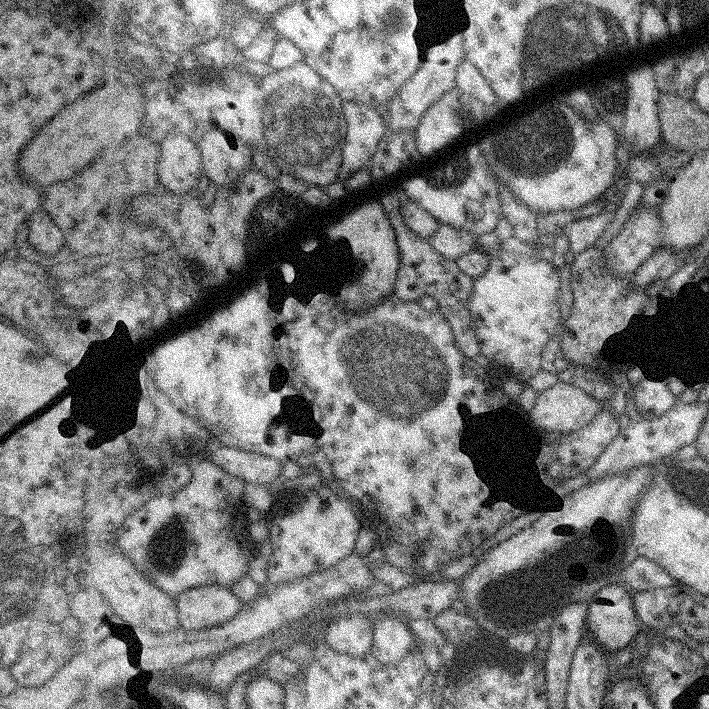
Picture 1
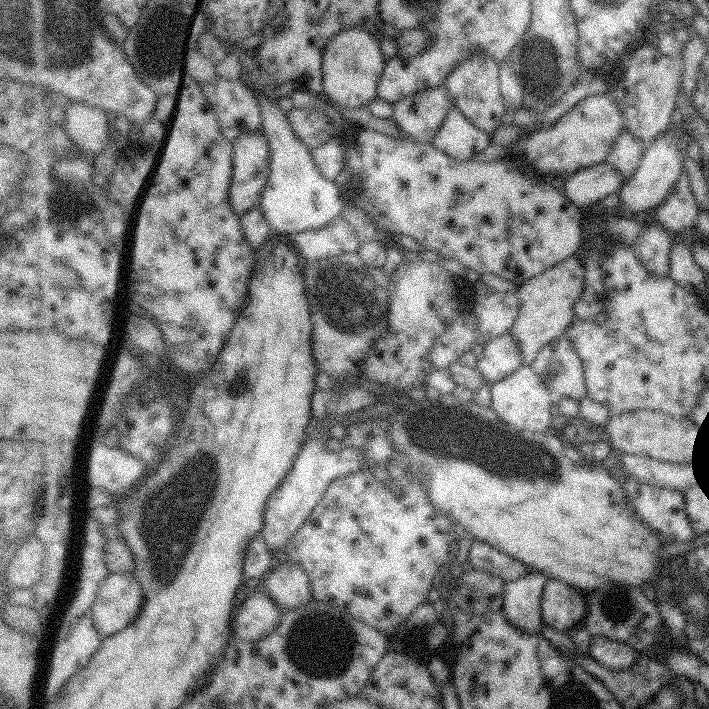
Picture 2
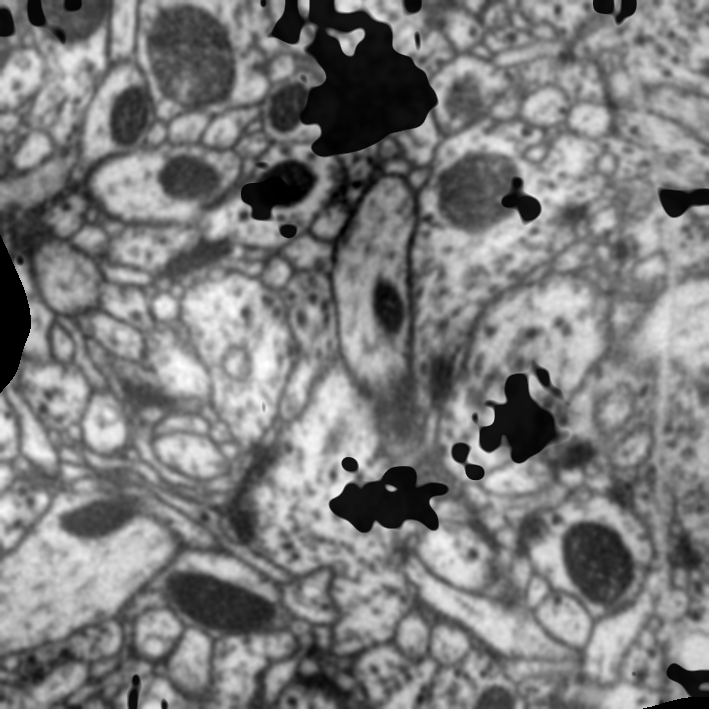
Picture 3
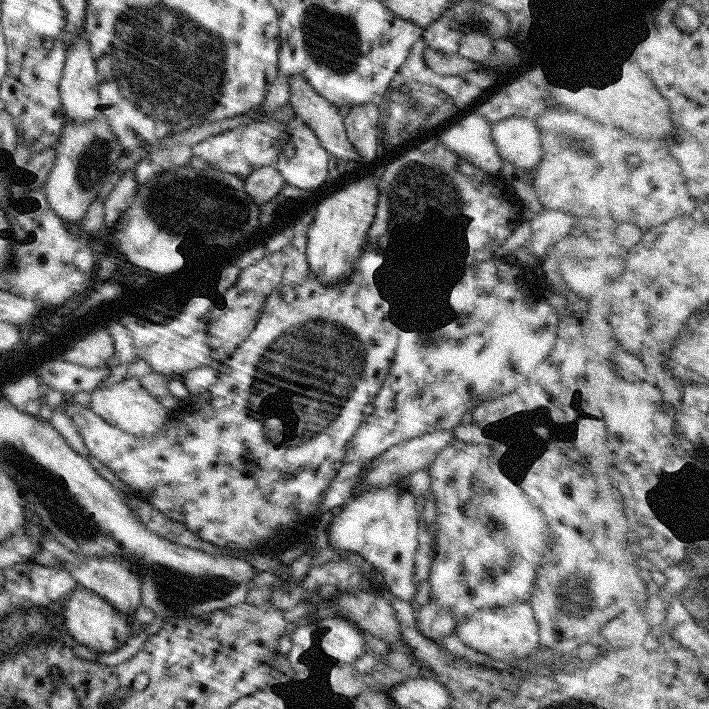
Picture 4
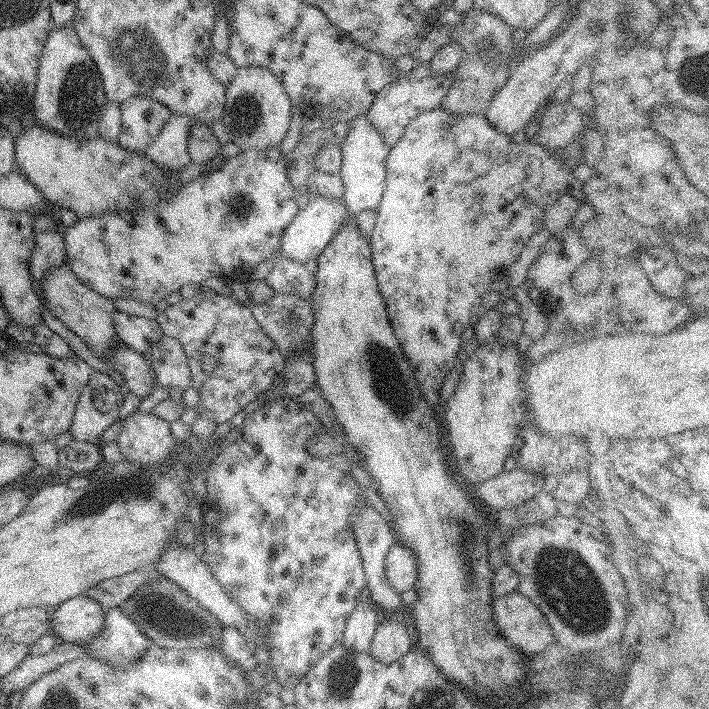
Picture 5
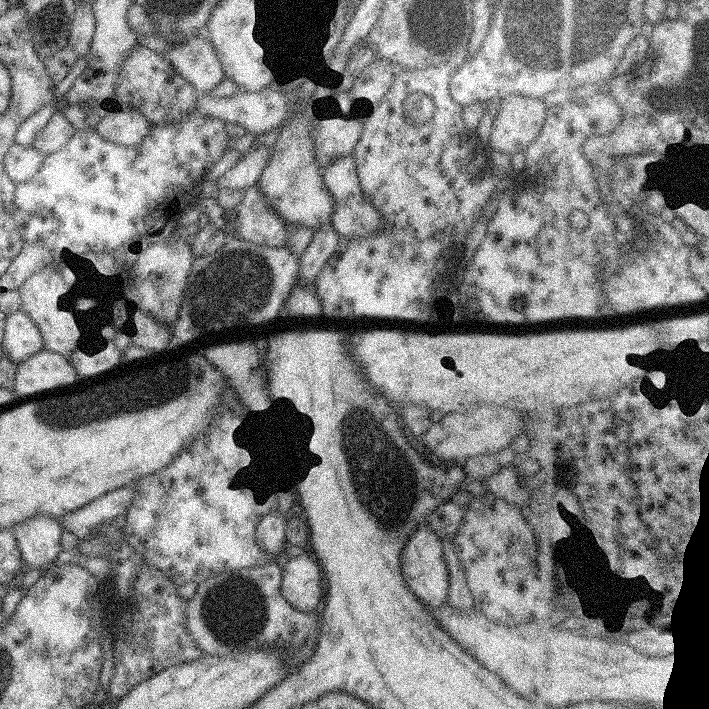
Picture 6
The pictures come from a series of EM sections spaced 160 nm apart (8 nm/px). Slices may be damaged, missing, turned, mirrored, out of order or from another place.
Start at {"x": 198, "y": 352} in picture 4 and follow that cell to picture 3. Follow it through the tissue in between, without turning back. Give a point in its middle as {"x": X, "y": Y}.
{"x": 238, "y": 312}

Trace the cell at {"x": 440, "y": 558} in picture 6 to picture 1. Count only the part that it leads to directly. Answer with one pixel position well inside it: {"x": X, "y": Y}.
{"x": 207, "y": 606}

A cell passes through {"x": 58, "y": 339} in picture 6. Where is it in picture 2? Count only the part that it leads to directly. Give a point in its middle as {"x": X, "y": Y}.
{"x": 547, "y": 302}

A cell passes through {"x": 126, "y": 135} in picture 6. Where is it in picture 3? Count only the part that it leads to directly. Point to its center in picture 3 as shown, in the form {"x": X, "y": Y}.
{"x": 223, "y": 130}

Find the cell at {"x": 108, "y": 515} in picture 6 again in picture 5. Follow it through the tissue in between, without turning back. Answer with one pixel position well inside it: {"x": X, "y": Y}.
{"x": 109, "y": 593}

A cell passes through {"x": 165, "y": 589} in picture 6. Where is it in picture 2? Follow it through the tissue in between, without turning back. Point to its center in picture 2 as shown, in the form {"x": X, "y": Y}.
{"x": 401, "y": 684}

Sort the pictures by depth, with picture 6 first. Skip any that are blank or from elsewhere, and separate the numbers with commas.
6, 2, 5, 3, 1, 4

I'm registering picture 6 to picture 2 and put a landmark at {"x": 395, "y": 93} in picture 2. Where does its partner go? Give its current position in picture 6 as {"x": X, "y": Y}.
{"x": 191, "y": 81}

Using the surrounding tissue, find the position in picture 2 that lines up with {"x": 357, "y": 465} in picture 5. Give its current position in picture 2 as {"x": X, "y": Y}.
{"x": 297, "y": 446}

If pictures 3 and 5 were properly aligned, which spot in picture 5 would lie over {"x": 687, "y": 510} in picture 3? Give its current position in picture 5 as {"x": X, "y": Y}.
{"x": 644, "y": 536}

